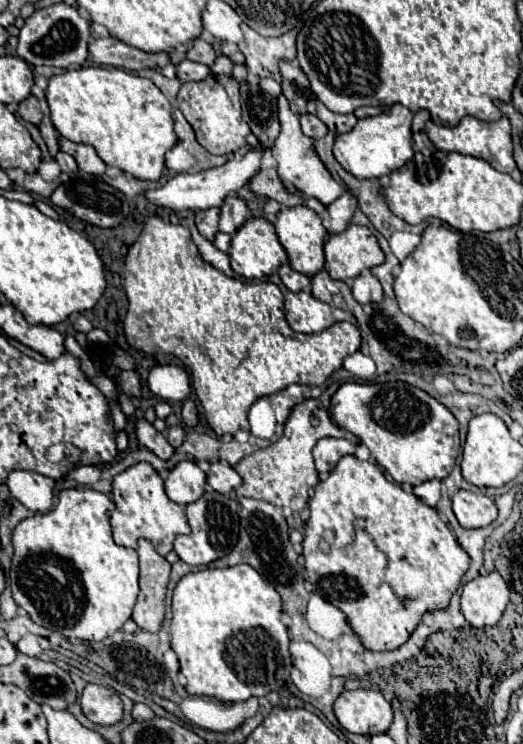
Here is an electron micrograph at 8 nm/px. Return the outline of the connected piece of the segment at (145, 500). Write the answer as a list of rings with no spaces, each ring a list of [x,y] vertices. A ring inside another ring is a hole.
[[[136,463],[118,473],[112,481],[112,501],[116,505],[116,509],[110,511],[112,537],[122,547],[136,549],[136,541],[144,537],[152,541],[160,555],[166,555],[172,551],[172,541],[176,535],[190,533],[184,507],[168,499],[164,493],[164,481],[150,463]]]

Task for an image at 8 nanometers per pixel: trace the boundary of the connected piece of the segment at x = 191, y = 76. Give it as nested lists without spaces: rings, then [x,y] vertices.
[[[184,59],[176,65],[176,73],[178,73],[178,79],[182,83],[186,83],[186,81],[202,81],[202,77],[210,75],[210,69],[202,63],[194,63],[194,61]]]

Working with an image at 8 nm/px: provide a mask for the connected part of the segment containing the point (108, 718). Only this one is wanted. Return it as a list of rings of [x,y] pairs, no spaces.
[[[88,683],[80,695],[82,713],[96,725],[114,725],[122,719],[122,703],[116,691]]]

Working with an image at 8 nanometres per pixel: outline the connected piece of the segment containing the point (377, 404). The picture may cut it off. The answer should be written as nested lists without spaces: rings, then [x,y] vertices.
[[[402,381],[394,383],[344,383],[330,405],[332,419],[346,431],[354,433],[372,453],[374,461],[384,467],[394,481],[420,485],[430,479],[444,479],[454,468],[456,457],[460,452],[459,423],[454,421],[454,415],[428,393],[418,387],[412,387]]]

